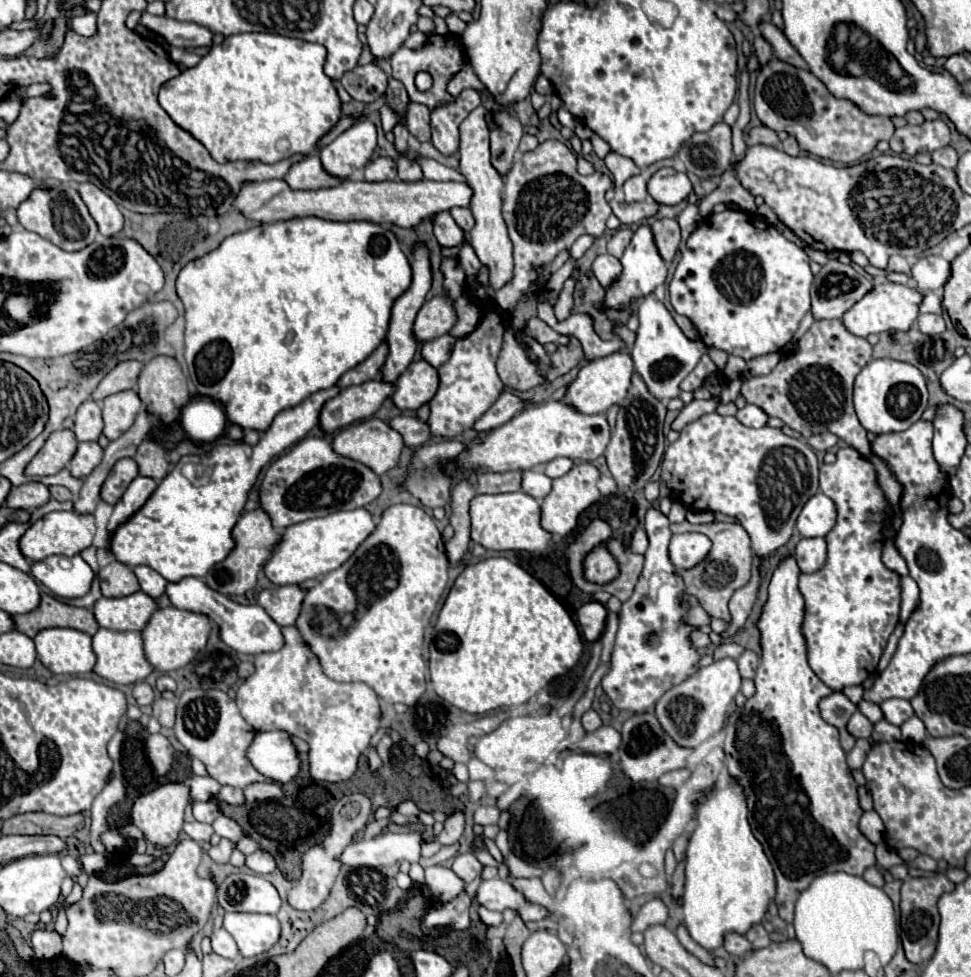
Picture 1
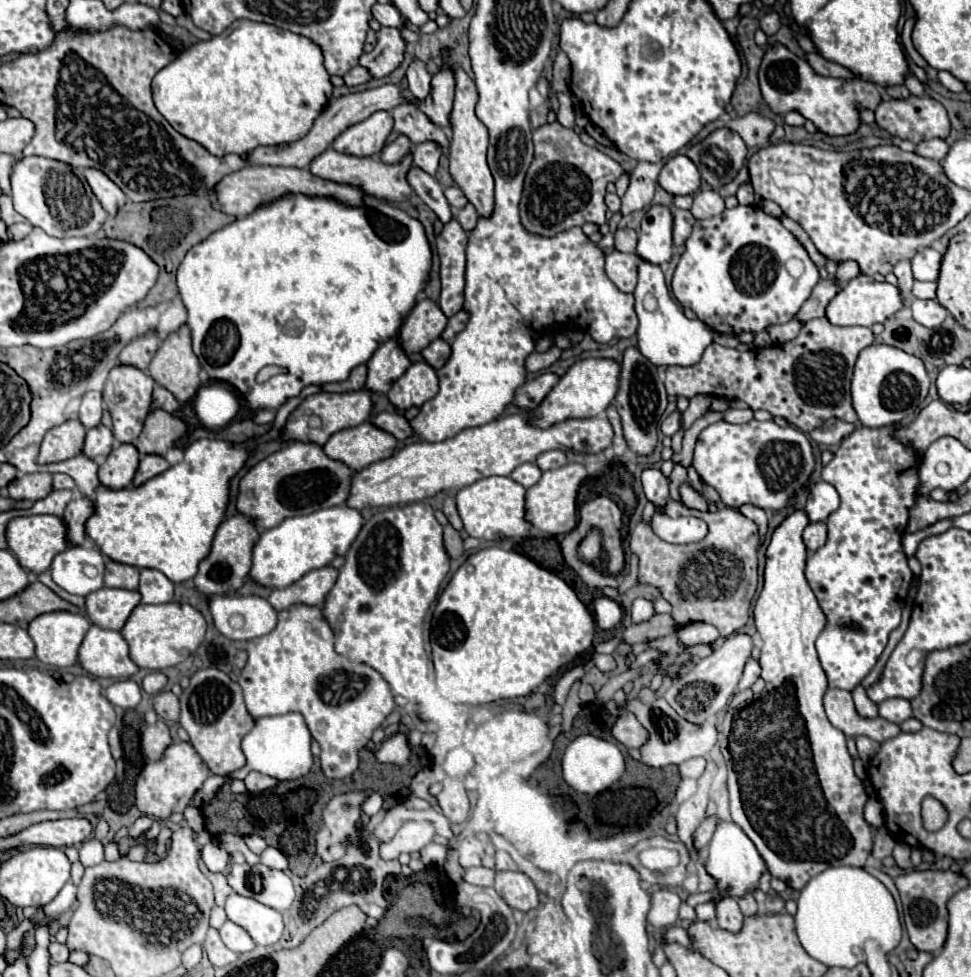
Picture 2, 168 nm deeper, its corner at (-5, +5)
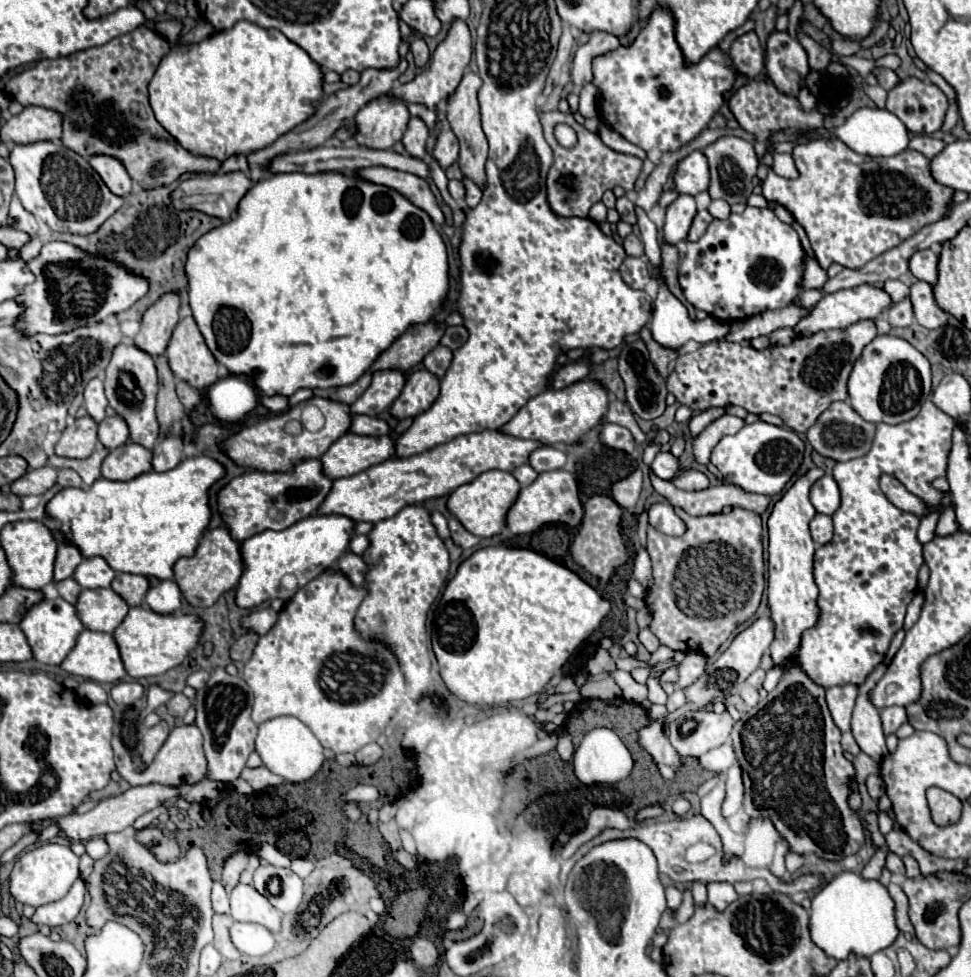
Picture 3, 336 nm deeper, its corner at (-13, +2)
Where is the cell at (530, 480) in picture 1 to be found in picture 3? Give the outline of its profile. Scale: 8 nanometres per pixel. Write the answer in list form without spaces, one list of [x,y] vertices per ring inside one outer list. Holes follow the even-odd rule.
[[[522,465],[522,467],[516,467],[514,471],[512,471],[512,475],[518,479],[518,483],[522,485],[522,487],[526,487],[526,485],[532,485],[534,483],[534,477],[538,477],[538,473],[530,467],[530,465]]]

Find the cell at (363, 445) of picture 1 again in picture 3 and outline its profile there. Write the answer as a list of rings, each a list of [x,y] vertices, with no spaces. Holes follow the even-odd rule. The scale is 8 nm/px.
[[[346,433],[320,457],[324,473],[332,479],[350,477],[394,457],[396,447],[390,437],[370,437]]]

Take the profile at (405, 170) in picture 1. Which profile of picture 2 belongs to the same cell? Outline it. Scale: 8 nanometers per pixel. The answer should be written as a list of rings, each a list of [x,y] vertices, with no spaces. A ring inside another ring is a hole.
[[[422,142],[416,144],[412,150],[412,158],[414,158],[414,166],[426,170],[428,174],[436,174],[438,170],[438,162],[442,156],[442,148],[438,142]]]

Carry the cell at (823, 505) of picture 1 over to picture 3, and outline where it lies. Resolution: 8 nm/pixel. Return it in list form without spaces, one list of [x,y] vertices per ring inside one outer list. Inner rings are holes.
[[[824,475],[820,481],[814,483],[810,491],[812,505],[822,515],[832,515],[840,507],[840,491],[832,475]]]

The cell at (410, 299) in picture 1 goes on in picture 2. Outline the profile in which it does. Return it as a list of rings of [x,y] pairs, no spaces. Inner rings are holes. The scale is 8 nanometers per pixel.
[[[392,338],[374,352],[374,356],[368,360],[366,366],[368,366],[368,380],[364,388],[370,390],[372,394],[386,394],[390,386],[406,372],[410,360],[400,348],[398,340]]]

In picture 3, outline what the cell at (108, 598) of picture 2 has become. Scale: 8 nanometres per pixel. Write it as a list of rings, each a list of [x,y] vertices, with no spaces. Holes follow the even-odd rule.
[[[84,589],[76,603],[76,611],[86,629],[112,633],[124,621],[128,605],[114,589]]]

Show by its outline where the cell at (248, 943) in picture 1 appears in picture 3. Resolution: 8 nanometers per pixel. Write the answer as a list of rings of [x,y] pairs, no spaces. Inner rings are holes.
[[[236,885],[230,893],[230,907],[232,917],[236,921],[258,923],[270,929],[270,933],[280,933],[282,915],[250,885]]]

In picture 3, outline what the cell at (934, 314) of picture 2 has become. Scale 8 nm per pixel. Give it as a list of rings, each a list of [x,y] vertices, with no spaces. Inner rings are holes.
[[[918,281],[910,287],[910,299],[914,305],[916,321],[926,329],[938,329],[948,321],[948,313],[934,301],[934,291],[928,283]]]

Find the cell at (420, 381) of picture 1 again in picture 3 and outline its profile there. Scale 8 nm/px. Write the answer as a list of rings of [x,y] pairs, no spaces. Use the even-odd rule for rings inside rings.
[[[416,369],[408,375],[408,381],[400,397],[392,403],[390,413],[398,419],[416,417],[436,401],[438,393],[440,393],[438,377],[426,369]]]

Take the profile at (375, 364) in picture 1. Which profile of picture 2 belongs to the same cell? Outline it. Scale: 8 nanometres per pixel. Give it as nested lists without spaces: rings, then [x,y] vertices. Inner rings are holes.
[[[356,366],[348,380],[344,382],[334,382],[334,384],[324,384],[322,390],[324,392],[354,392],[354,390],[362,390],[364,388],[364,382],[366,382],[366,366]]]

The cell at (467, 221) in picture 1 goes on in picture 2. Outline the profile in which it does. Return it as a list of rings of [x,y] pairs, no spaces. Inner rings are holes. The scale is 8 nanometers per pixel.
[[[448,186],[448,188],[444,190],[444,196],[446,196],[448,204],[450,204],[454,210],[460,210],[460,208],[468,202],[468,198],[462,194],[462,190],[460,190],[458,186]]]

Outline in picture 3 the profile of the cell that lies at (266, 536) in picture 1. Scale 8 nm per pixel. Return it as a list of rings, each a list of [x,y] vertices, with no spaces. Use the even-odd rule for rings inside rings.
[[[218,527],[218,529],[210,529],[204,533],[196,555],[194,557],[186,557],[180,559],[174,565],[174,573],[176,573],[176,583],[180,587],[180,591],[184,593],[186,601],[192,607],[210,607],[212,603],[216,603],[216,599],[220,595],[224,595],[226,591],[234,589],[244,573],[244,561],[242,561],[242,551],[240,551],[240,541],[232,539],[230,529],[228,527]]]

